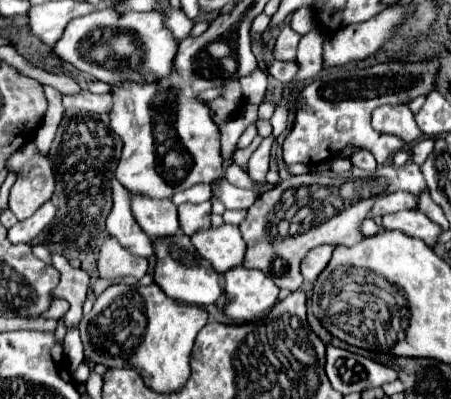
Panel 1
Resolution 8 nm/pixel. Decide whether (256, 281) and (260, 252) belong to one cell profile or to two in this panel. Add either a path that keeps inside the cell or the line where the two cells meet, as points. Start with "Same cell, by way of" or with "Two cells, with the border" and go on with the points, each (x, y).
Two cells, with the border (242, 265), (249, 269), (261, 270), (268, 278), (275, 282), (279, 289)

